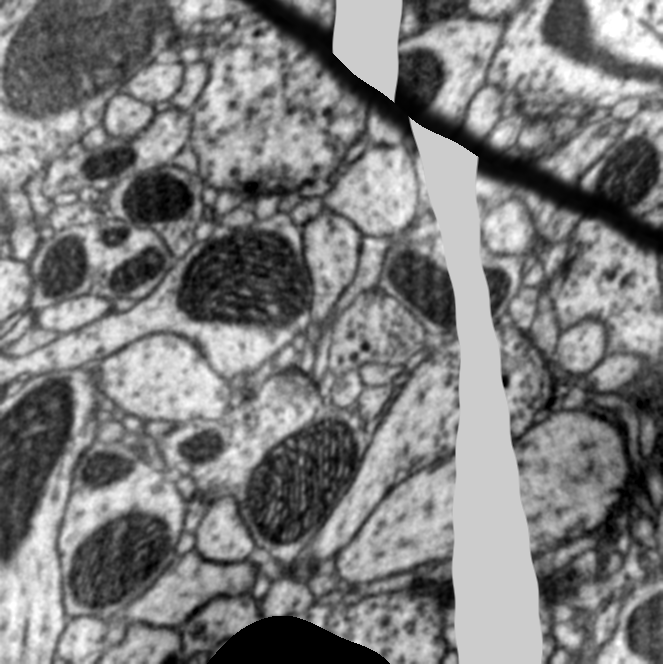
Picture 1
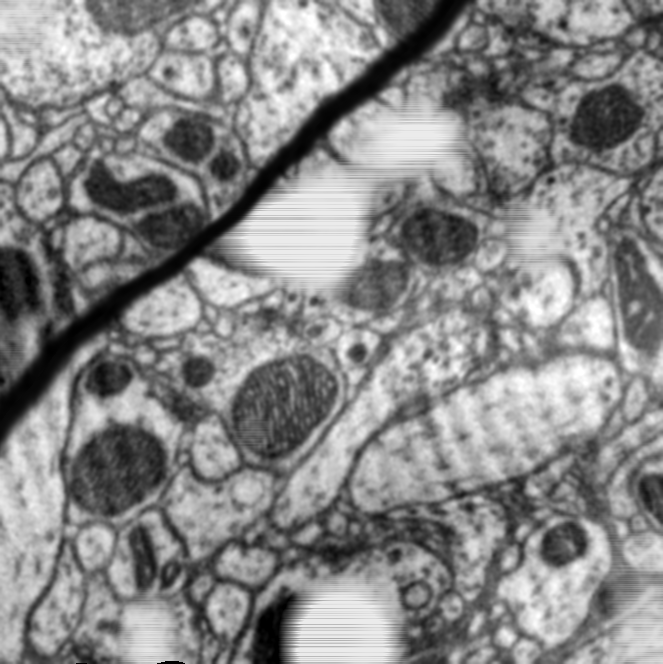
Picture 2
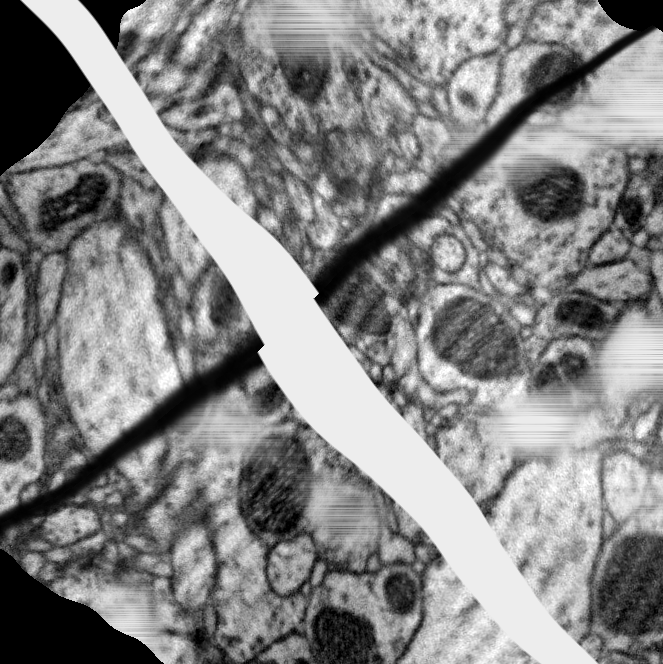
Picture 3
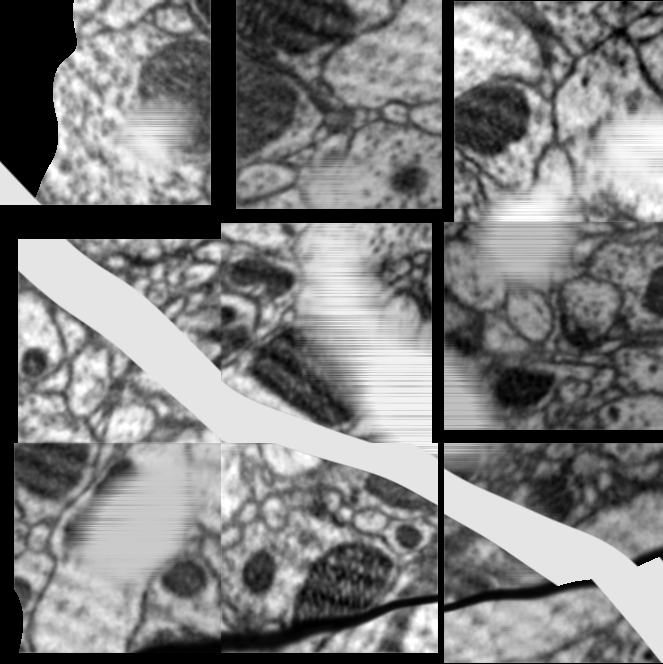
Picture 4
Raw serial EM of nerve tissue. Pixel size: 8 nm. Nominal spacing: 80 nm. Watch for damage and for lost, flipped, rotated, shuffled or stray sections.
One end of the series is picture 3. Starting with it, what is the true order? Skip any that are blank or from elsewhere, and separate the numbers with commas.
3, 4, 2, 1

